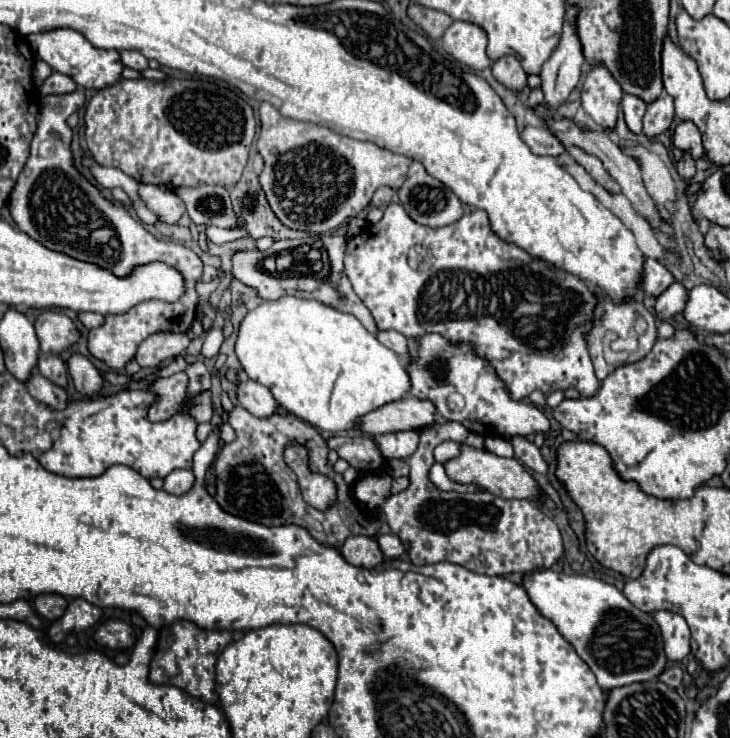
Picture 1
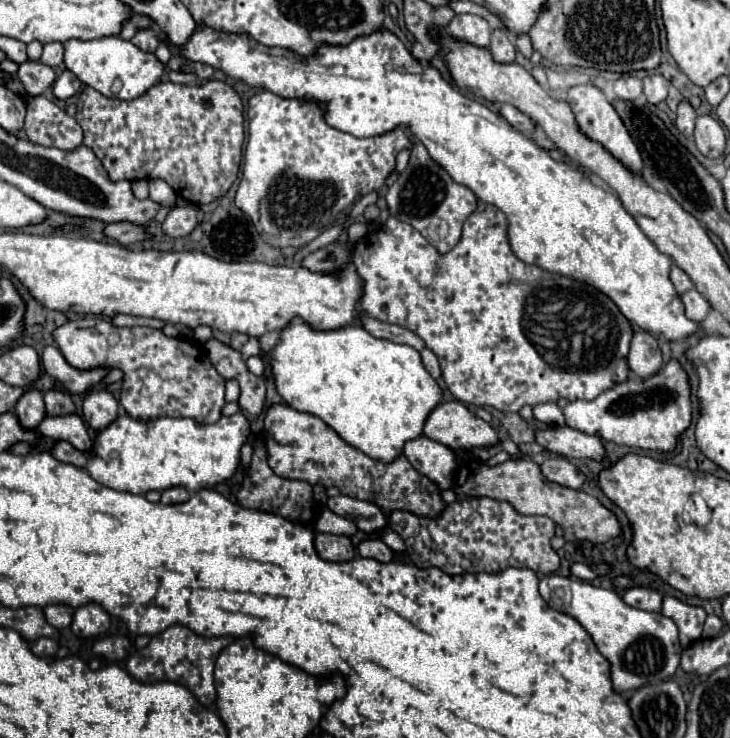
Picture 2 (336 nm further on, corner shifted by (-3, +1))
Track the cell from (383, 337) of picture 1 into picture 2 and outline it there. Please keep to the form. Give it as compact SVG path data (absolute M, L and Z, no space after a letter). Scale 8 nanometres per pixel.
M425 348L425 350L421 352L421 358L423 358L423 364L425 364L425 370L427 370L433 378L439 378L439 376L441 376L441 368L439 368L437 356L435 356L429 348Z

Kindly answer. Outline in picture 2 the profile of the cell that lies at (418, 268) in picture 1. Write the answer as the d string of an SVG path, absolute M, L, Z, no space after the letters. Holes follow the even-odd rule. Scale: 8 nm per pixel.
M487 206L483 212L473 212L465 220L459 244L451 252L439 254L413 226L391 216L379 230L363 236L353 248L353 262L365 280L361 298L363 312L419 334L427 348L439 358L449 392L457 400L475 406L519 412L525 404L537 406L559 398L593 400L611 386L625 382L629 378L627 354L633 338L629 320L619 312L615 302L599 290L521 262L511 250L507 226L505 214L495 206ZM561 300L567 304L567 316L563 318L565 328L543 328L537 316L541 316L547 304ZM559 338L565 338L569 346L559 346Z

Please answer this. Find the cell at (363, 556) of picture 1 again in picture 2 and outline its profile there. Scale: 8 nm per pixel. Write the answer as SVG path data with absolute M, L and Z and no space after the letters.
M315 534L315 550L323 560L345 562L355 558L355 548L347 536L335 534Z

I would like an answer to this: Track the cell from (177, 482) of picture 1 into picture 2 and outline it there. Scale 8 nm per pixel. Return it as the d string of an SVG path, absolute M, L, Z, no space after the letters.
M167 488L161 492L161 502L163 504L181 504L181 502L187 502L187 498L191 498L191 494L185 490L185 488Z

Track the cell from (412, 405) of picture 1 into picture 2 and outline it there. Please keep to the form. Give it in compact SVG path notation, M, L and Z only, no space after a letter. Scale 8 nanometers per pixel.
M441 402L427 418L427 438L449 446L451 450L473 450L495 446L499 442L497 430L485 420L471 414L461 402Z

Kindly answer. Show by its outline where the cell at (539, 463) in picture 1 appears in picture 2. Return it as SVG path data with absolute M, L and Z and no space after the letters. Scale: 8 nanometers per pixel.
M563 456L545 460L541 464L541 472L549 482L555 482L555 484L561 484L561 486L567 486L573 490L579 490L585 482L585 474Z

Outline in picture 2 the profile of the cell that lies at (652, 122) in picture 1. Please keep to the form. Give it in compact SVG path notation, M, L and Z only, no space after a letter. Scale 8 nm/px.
M651 74L643 78L643 94L649 104L659 104L661 100L665 100L667 88L669 88L669 82L661 74Z

